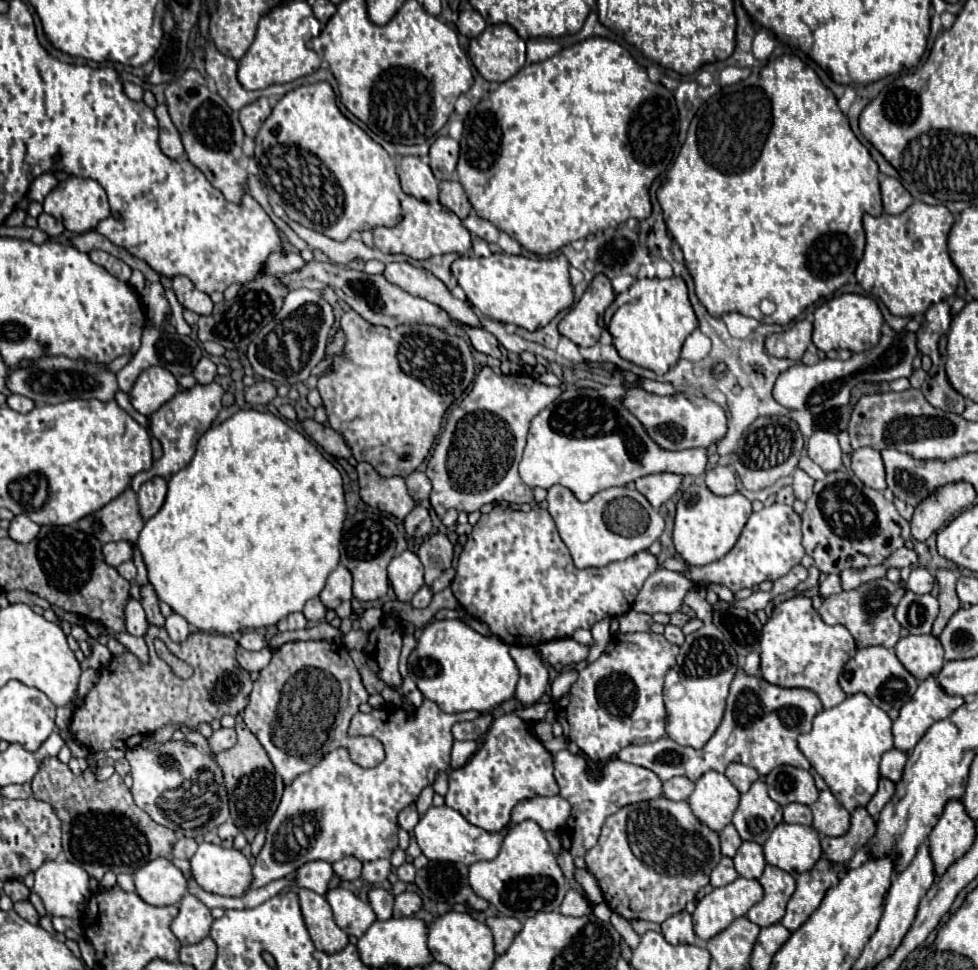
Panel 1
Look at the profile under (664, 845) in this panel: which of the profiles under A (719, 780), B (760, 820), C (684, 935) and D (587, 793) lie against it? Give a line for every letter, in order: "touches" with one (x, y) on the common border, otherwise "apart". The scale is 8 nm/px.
A: touches (699, 819)
B: apart
C: touches (671, 915)
D: touches (614, 813)

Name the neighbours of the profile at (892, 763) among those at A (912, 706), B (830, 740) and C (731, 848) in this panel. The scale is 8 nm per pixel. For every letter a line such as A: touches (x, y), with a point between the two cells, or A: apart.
A: touches (900, 749)
B: touches (880, 761)
C: apart

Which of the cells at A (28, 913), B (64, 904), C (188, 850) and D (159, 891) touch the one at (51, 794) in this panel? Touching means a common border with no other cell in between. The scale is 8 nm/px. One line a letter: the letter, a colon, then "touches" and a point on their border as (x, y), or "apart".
A: apart
B: touches (79, 866)
C: touches (173, 845)
D: touches (149, 861)

